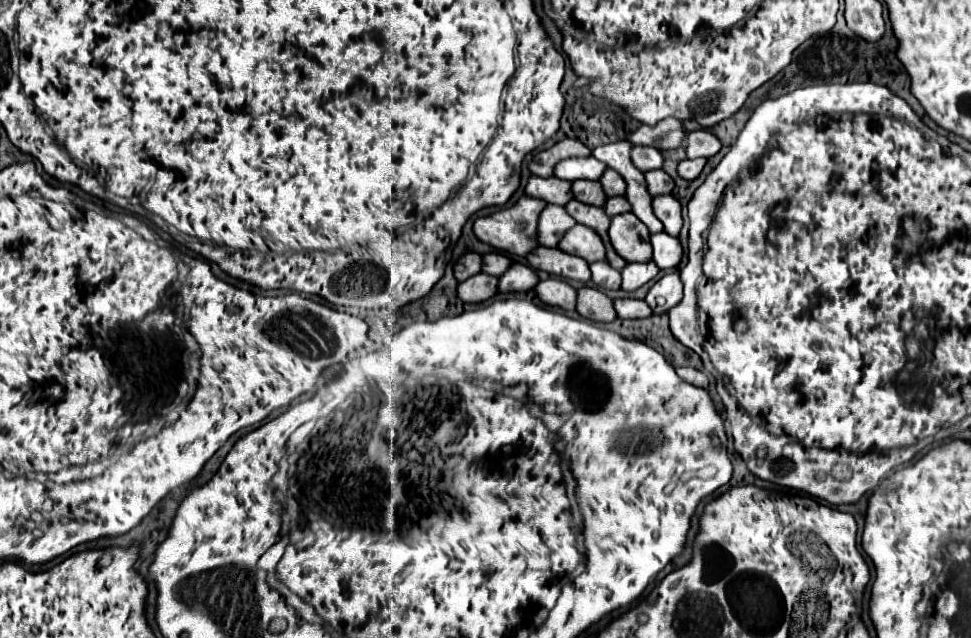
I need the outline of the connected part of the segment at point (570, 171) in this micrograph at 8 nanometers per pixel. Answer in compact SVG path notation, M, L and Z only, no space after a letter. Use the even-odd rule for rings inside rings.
M594 156L590 158L570 158L570 160L562 160L556 168L554 174L562 180L600 180L600 176L604 174L608 166L600 160L596 160Z

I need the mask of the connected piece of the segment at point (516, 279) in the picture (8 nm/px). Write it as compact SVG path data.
M512 264L510 270L500 276L500 292L530 292L538 284L538 276L530 266Z

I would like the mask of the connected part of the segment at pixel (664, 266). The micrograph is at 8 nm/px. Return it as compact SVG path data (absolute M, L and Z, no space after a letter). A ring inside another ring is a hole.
M660 232L660 234L652 234L652 246L654 246L654 262L660 270L670 270L676 268L682 260L682 246L680 240Z

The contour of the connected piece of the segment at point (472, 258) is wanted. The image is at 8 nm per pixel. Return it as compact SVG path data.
M468 252L468 254L460 256L458 262L454 264L454 276L458 282L464 282L480 272L482 272L482 256L476 252Z

